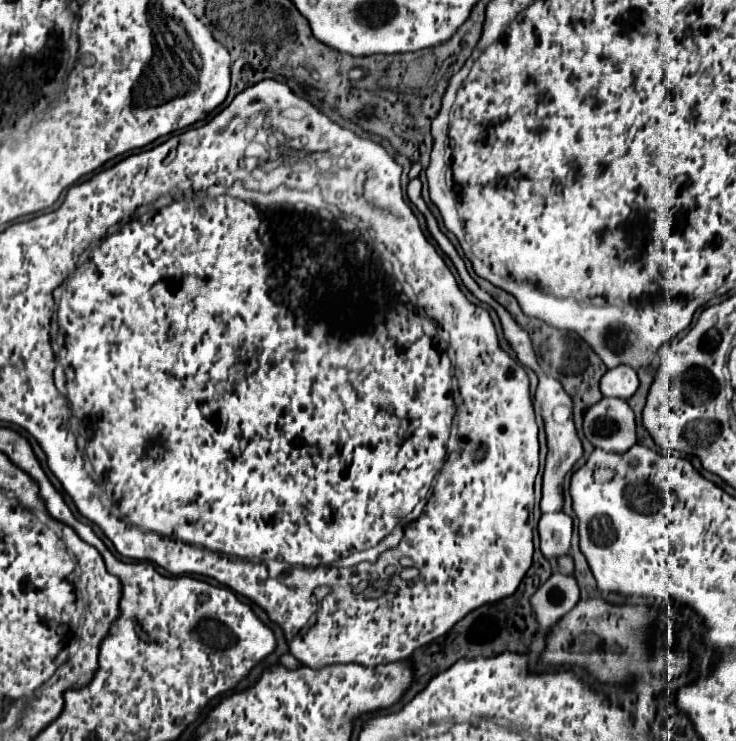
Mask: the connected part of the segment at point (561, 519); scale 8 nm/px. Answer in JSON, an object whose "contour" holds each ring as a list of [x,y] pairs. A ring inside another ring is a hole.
{"contour":[[[564,512],[542,514],[538,522],[540,550],[548,560],[556,560],[562,554],[570,552],[572,538],[572,518]]]}

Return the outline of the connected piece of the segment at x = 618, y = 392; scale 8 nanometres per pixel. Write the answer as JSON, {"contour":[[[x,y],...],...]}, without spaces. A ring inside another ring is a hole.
{"contour":[[[616,366],[608,370],[600,380],[600,392],[606,398],[628,400],[638,388],[636,370],[630,366]]]}

